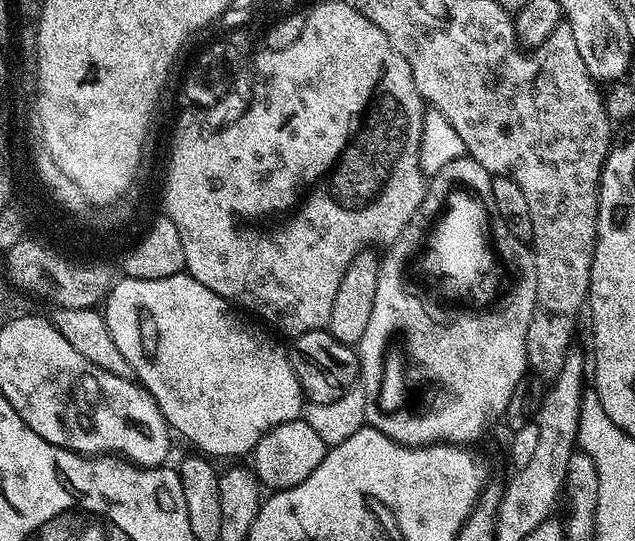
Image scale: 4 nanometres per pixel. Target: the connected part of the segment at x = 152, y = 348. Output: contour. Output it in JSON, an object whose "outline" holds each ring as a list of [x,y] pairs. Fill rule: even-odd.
{"outline":[[[181,273],[174,277],[158,277],[157,279],[117,278],[112,284],[112,290],[106,296],[102,314],[110,329],[110,337],[114,337],[114,345],[118,345],[122,357],[126,357],[126,361],[131,365],[139,386],[152,394],[152,400],[158,405],[158,409],[164,415],[169,428],[175,434],[177,431],[182,438],[189,439],[196,446],[193,448],[197,452],[208,457],[217,457],[216,455],[247,456],[259,439],[268,431],[274,429],[275,426],[297,418],[301,414],[302,392],[298,377],[292,368],[289,352],[285,348],[283,351],[274,340],[264,339],[263,333],[258,328],[252,327],[248,331],[247,325],[240,323],[241,312],[228,300],[219,298],[213,291],[206,289],[206,285],[202,285],[202,281],[198,281],[193,275]]]}

